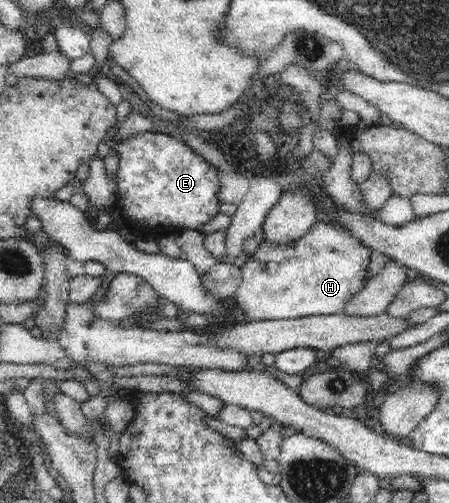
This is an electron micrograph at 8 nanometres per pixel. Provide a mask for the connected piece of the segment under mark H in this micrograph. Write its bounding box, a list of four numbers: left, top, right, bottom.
[233,222,371,322]

